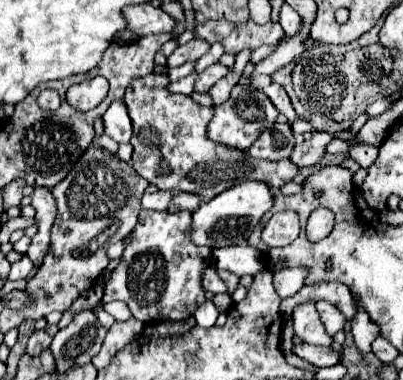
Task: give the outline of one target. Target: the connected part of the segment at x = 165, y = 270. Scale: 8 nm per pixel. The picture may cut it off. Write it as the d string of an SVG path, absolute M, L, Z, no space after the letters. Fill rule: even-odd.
M140 211L140 219L134 231L126 237L124 253L120 257L118 267L112 271L110 279L104 285L104 303L120 299L130 307L132 317L142 323L156 323L156 321L184 321L194 315L194 311L206 301L206 291L202 287L202 271L208 267L206 257L212 257L210 247L194 247L190 239L186 239L186 231L190 227L192 213L190 211Z

